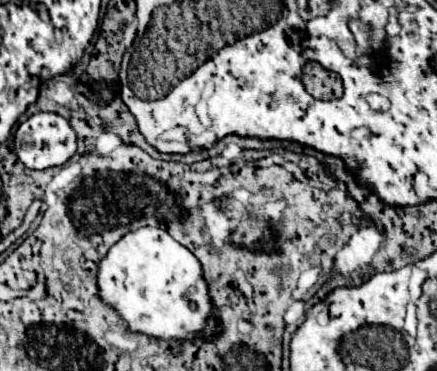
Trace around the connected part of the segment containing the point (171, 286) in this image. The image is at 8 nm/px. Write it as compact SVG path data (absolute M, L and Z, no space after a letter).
M142 227L110 247L100 263L102 299L130 325L130 331L156 339L192 339L216 333L212 305L198 259L166 231Z

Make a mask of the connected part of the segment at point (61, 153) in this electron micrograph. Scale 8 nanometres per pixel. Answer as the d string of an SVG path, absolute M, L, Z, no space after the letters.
M36 113L24 123L20 123L14 135L14 151L28 169L44 171L50 167L58 167L64 165L76 153L76 133L64 117L56 113Z

